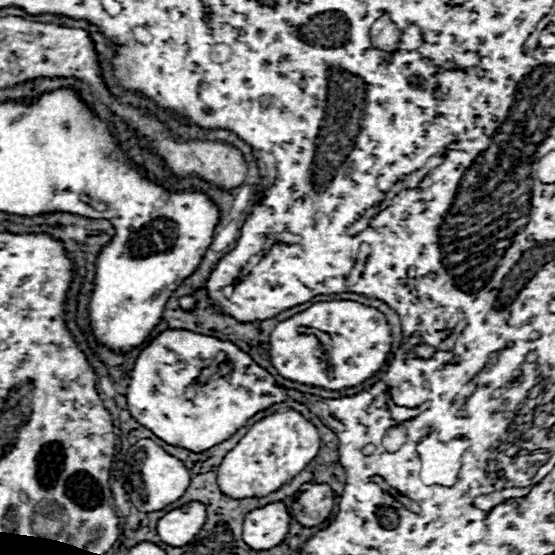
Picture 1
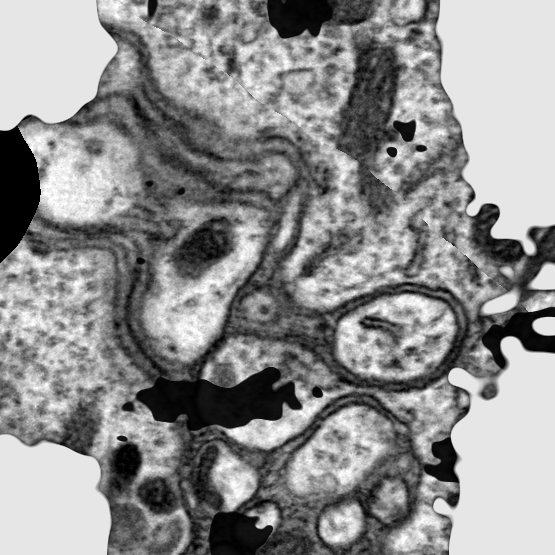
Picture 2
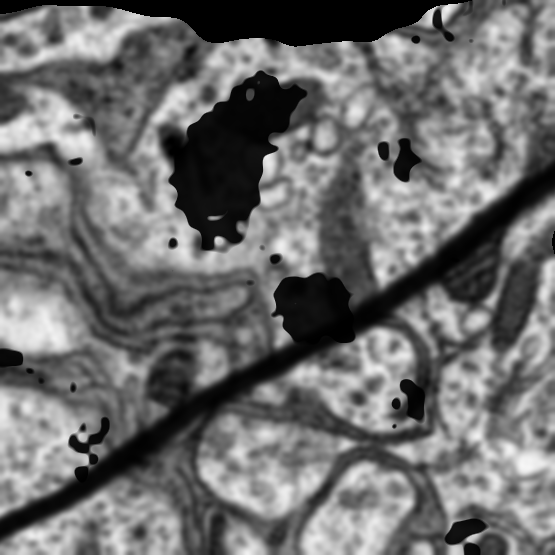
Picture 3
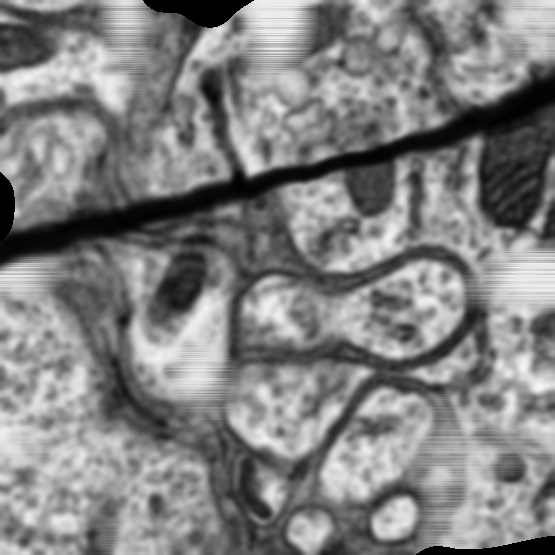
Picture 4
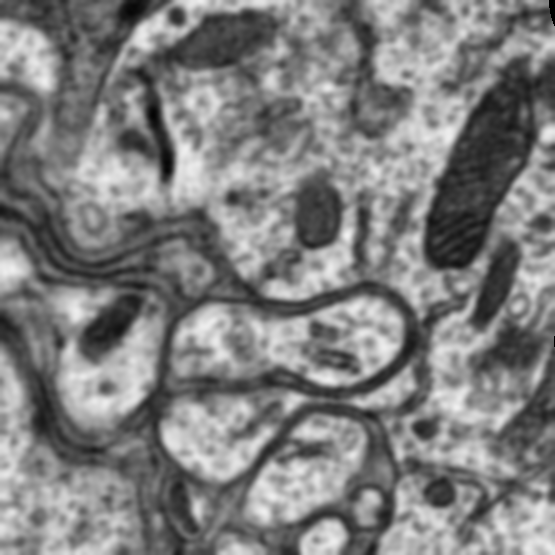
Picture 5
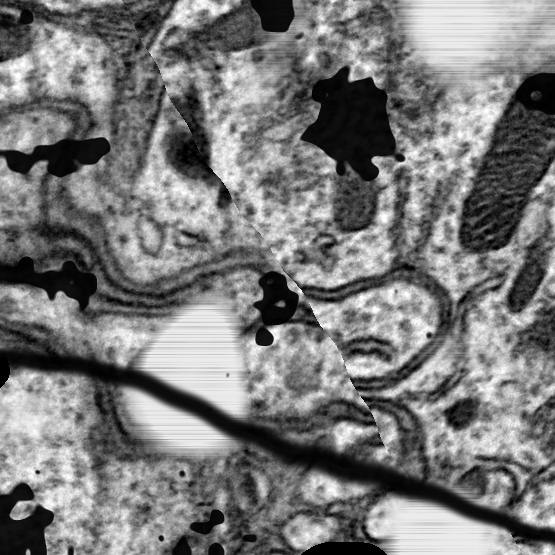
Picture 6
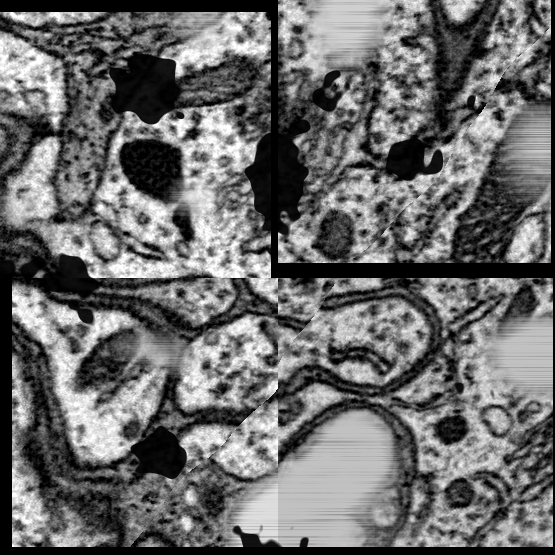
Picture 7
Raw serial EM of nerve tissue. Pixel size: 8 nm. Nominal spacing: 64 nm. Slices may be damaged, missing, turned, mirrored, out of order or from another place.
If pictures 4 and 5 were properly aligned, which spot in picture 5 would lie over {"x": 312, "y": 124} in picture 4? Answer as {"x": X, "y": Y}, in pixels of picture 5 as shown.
{"x": 247, "y": 118}

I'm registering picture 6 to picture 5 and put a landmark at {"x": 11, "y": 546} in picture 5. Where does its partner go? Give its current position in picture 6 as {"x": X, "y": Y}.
{"x": 73, "y": 528}

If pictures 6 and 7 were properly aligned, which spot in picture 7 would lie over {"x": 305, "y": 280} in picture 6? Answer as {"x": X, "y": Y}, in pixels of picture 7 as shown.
{"x": 281, "y": 308}

